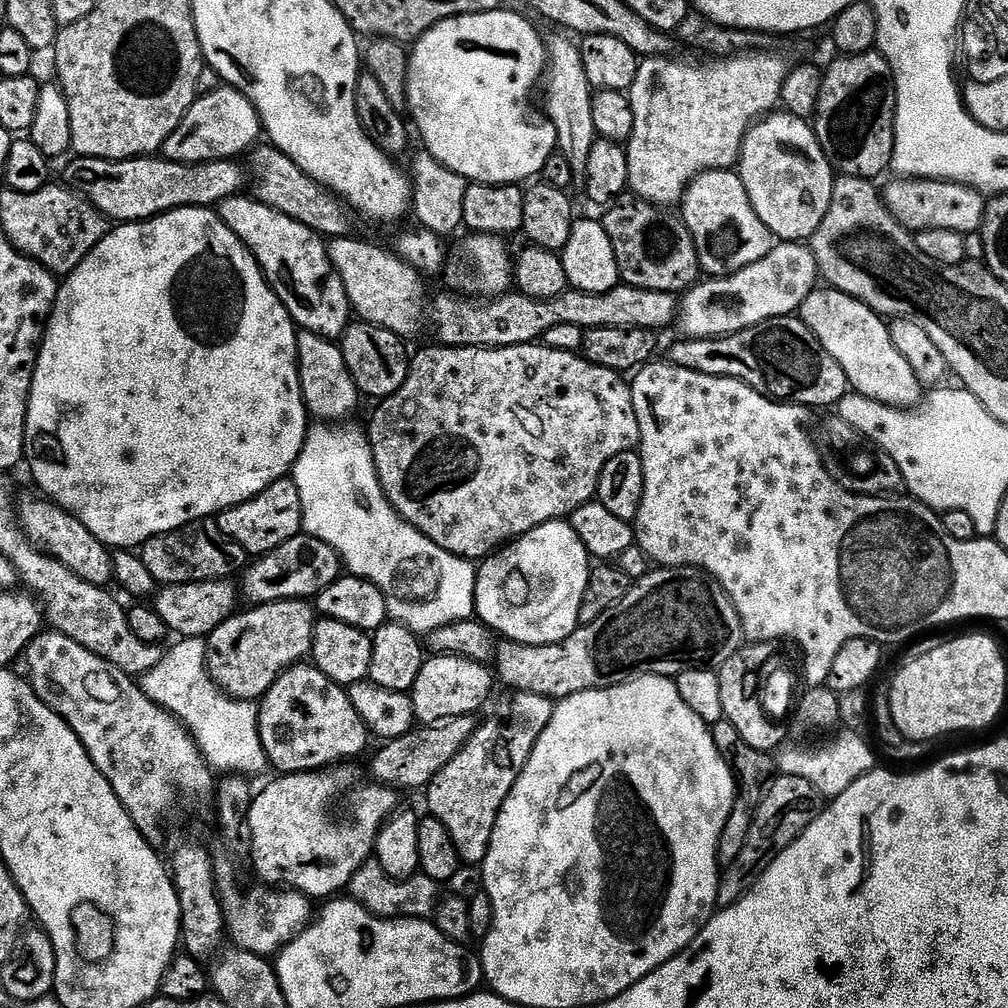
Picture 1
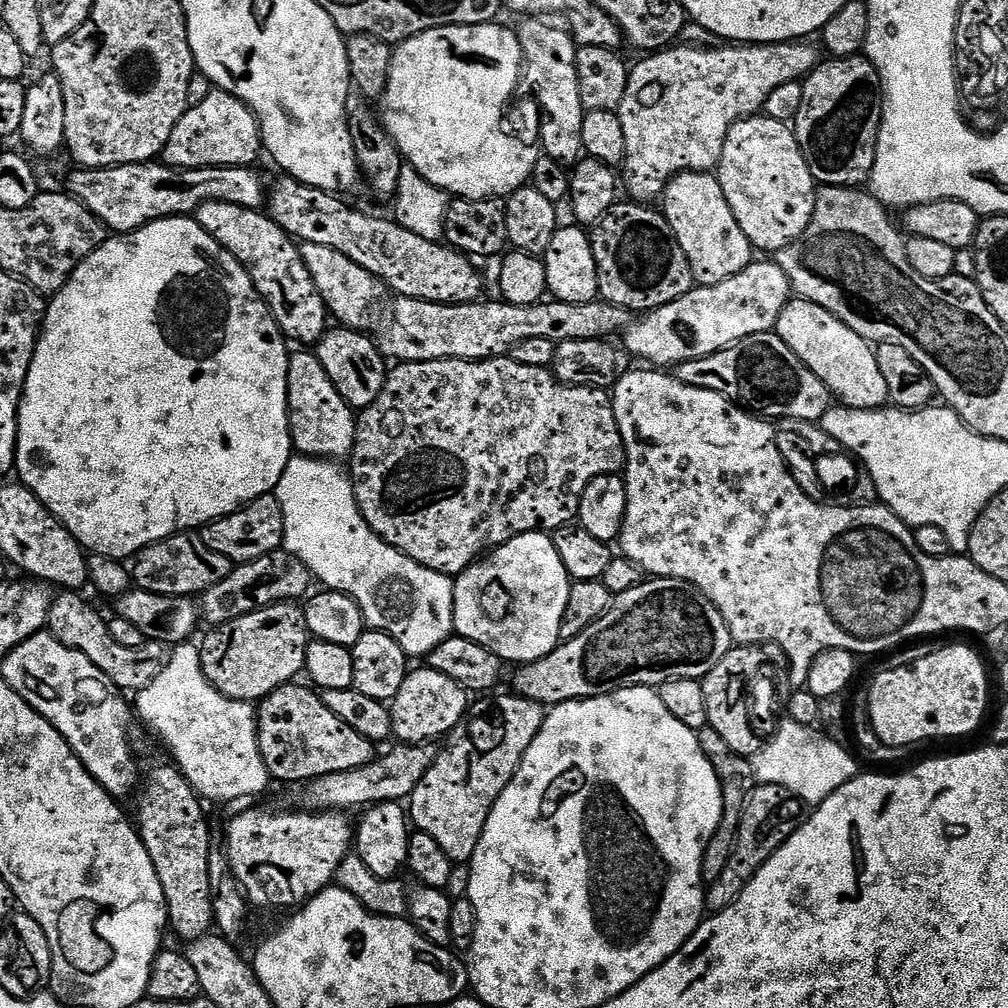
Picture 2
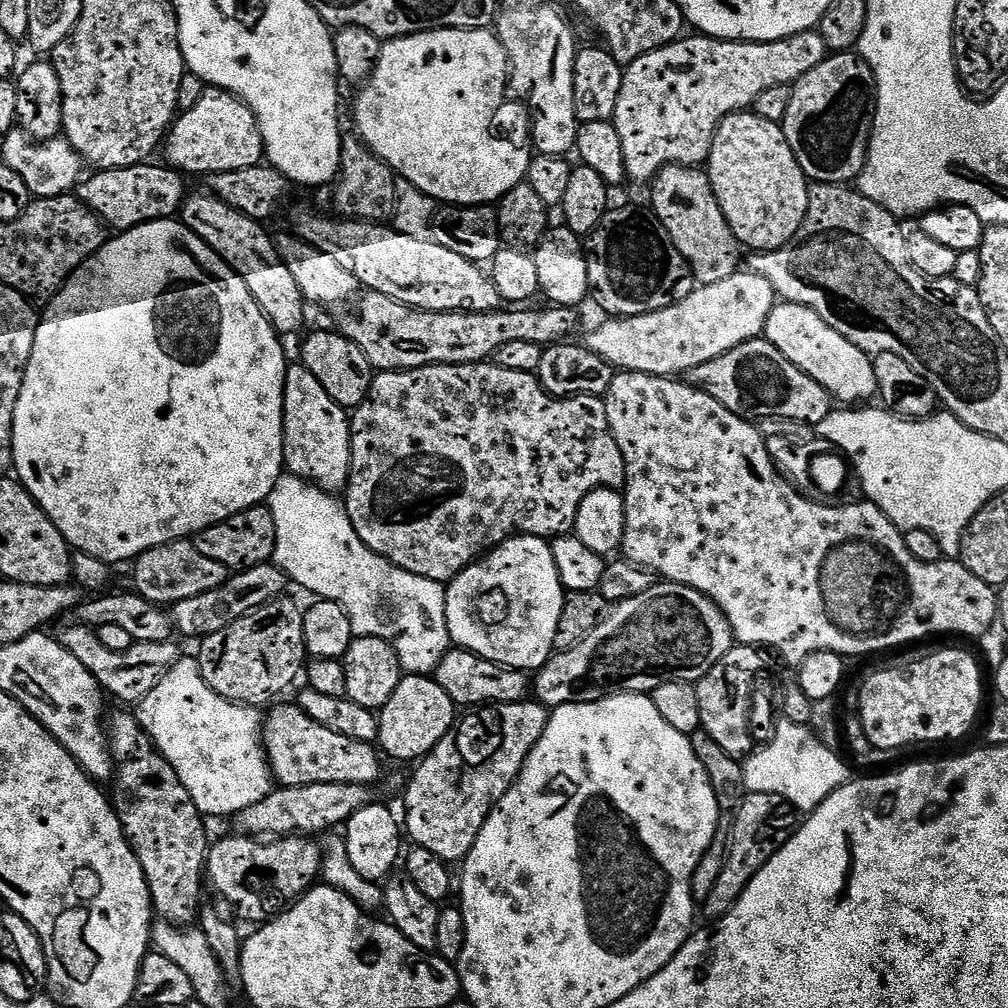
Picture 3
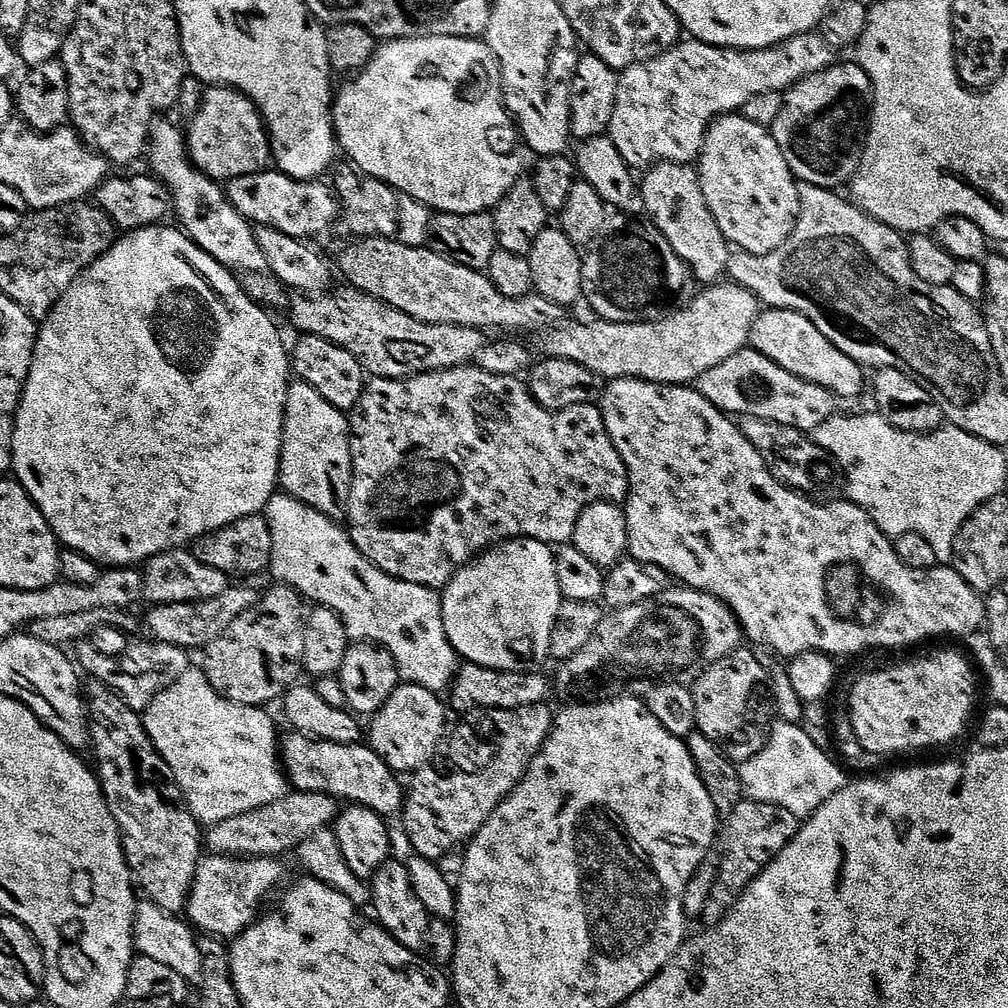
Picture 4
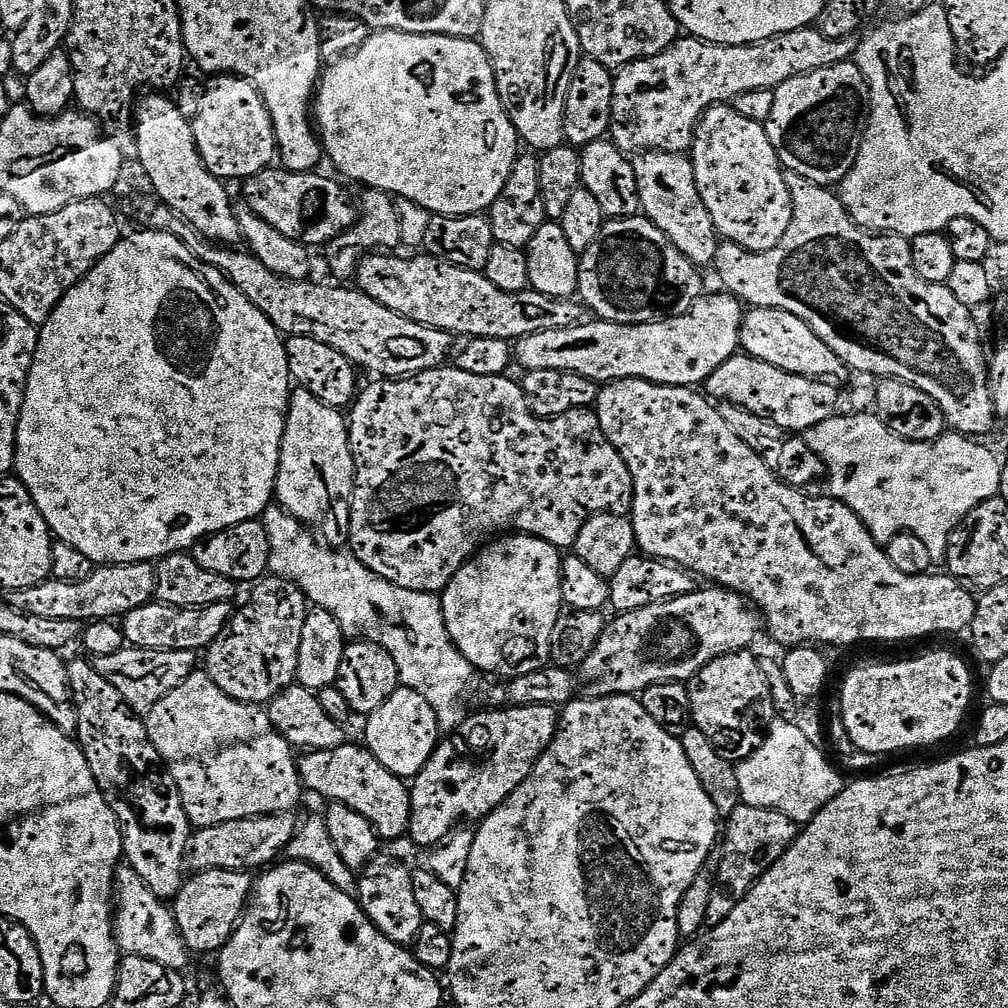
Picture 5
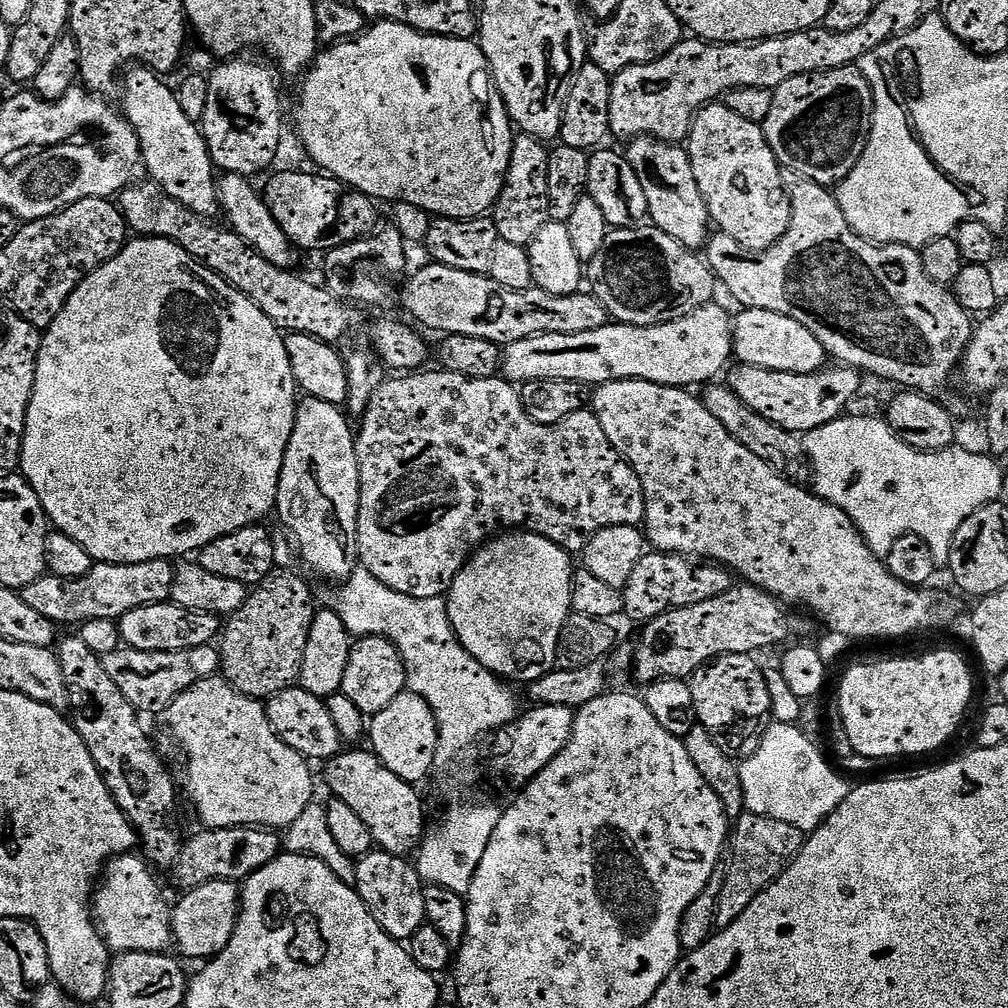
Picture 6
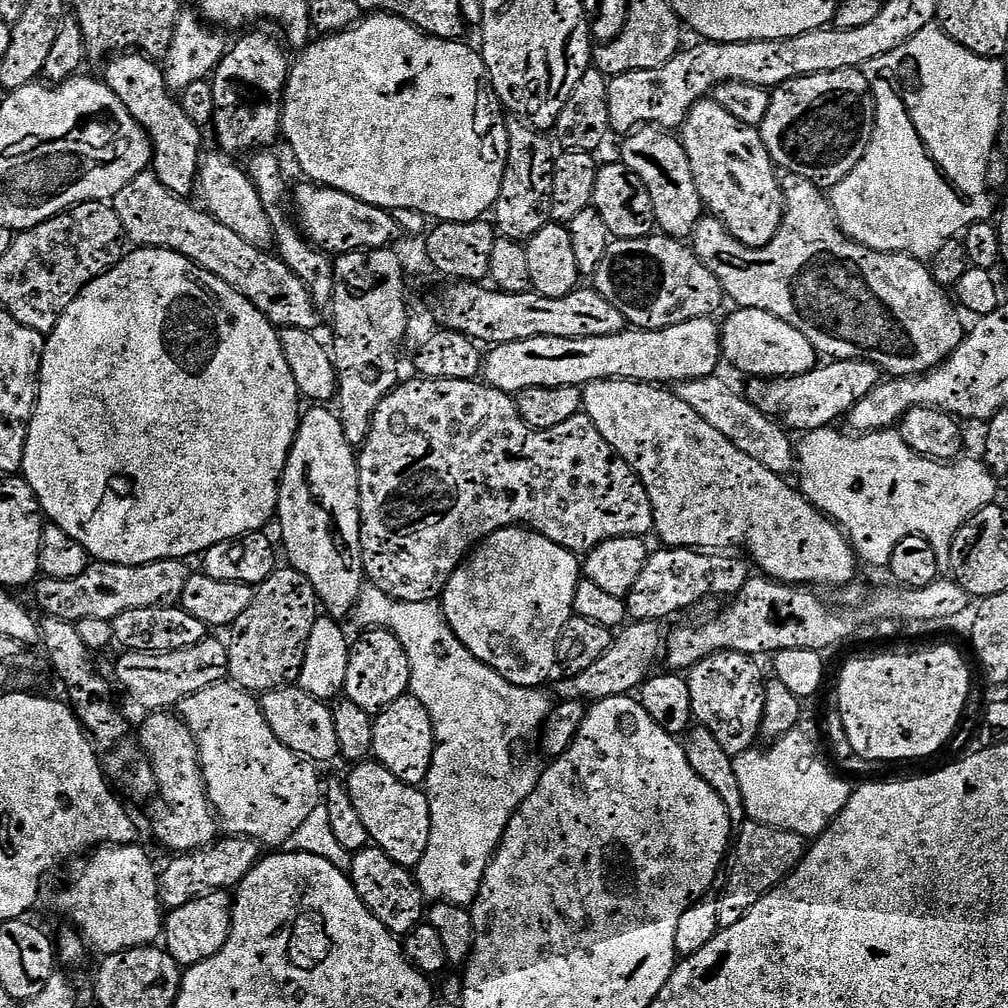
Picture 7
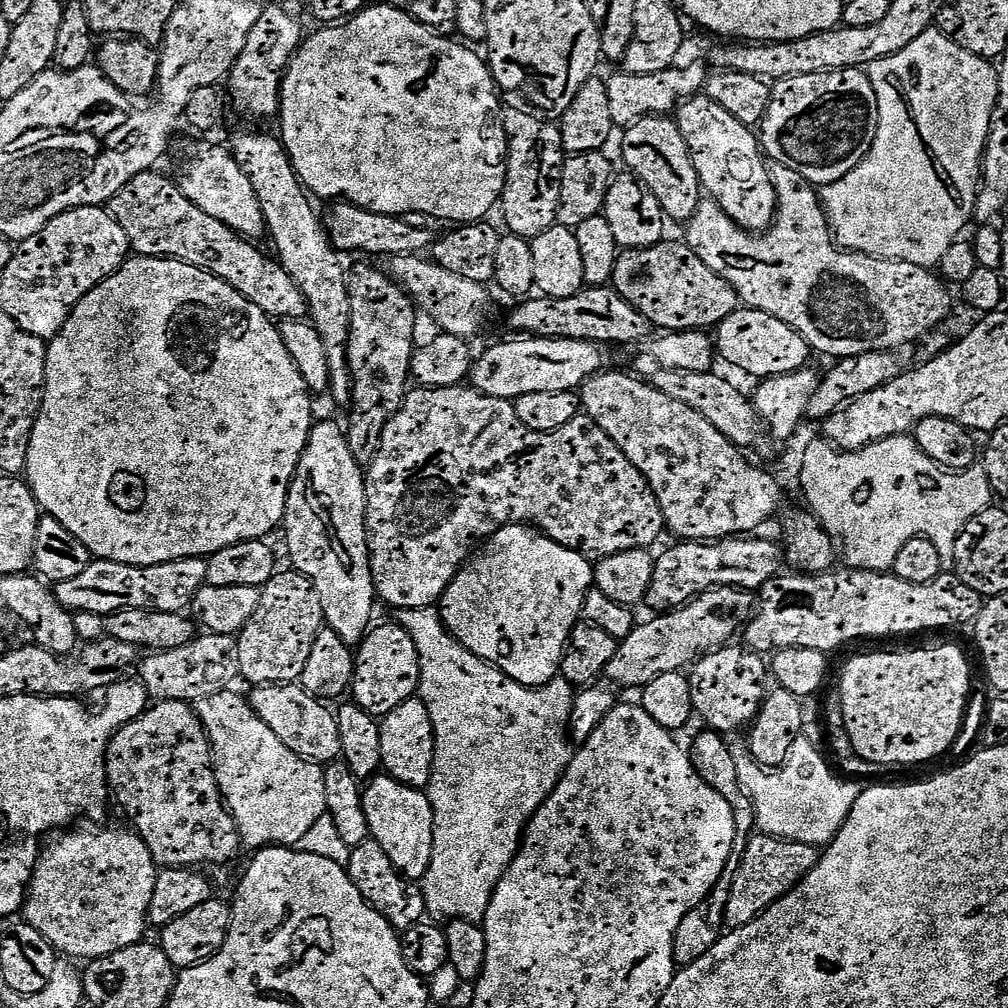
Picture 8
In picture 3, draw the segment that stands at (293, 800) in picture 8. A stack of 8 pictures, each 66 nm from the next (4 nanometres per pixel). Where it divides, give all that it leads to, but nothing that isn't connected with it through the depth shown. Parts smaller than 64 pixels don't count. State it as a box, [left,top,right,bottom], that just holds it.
[134,655,274,817]

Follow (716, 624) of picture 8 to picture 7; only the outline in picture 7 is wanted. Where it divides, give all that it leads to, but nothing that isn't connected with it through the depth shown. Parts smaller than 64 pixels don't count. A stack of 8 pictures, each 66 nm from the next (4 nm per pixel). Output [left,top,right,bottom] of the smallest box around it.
[555,620,662,702]

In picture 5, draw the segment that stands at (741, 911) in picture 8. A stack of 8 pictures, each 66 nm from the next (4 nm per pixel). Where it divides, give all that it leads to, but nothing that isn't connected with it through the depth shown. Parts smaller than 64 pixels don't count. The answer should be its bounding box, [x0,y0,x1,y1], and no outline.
[706,802,798,929]

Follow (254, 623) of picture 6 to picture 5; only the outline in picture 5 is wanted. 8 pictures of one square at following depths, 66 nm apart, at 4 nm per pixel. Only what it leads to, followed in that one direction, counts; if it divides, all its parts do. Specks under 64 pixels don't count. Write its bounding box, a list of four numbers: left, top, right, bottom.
[206,578,310,706]

